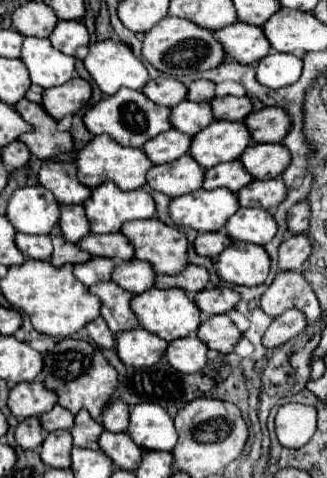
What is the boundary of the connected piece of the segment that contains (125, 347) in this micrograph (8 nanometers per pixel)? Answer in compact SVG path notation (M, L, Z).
M142 327L116 335L118 357L132 367L150 367L158 363L166 347L168 343L164 339L158 339L158 335L152 335Z

